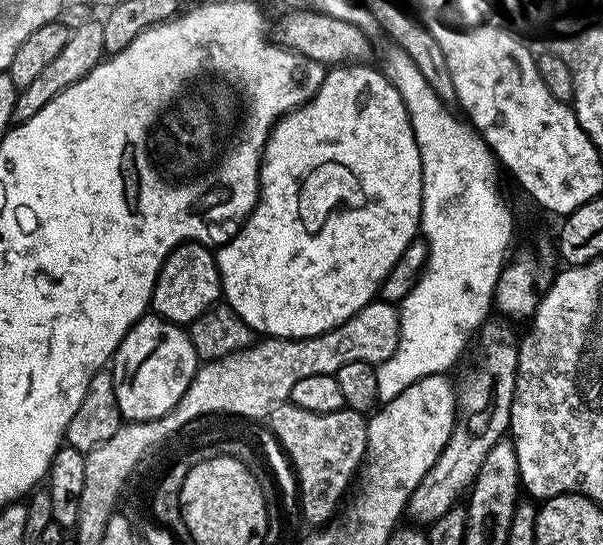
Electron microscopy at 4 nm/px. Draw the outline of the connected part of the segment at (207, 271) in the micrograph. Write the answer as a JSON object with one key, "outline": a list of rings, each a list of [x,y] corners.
{"outline":[[[191,242],[176,246],[166,255],[160,266],[152,290],[150,308],[153,315],[179,326],[189,326],[200,314],[219,303],[222,296],[222,279],[218,273],[215,253],[205,244]]]}

